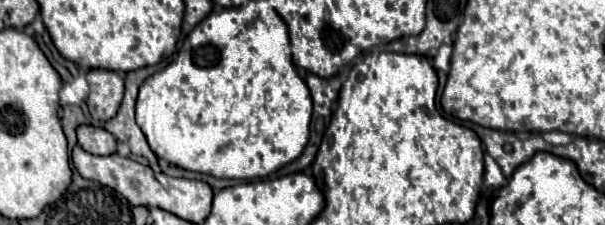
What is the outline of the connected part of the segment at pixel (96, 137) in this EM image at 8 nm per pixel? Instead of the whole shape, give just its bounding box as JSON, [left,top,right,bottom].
[77,124,117,156]

